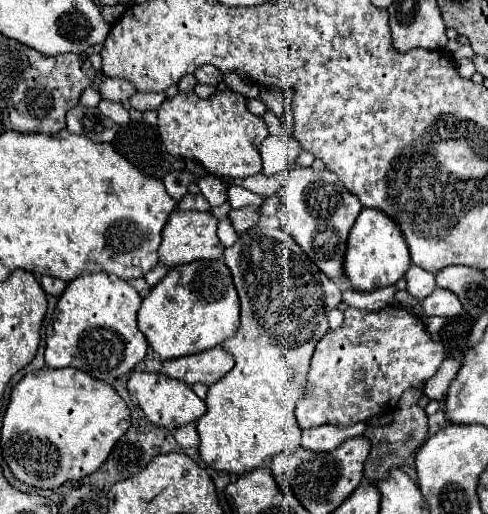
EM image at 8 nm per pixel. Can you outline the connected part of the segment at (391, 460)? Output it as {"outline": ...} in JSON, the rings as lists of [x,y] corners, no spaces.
{"outline":[[[408,389],[396,407],[394,413],[394,421],[386,427],[366,427],[364,437],[370,439],[370,453],[368,459],[364,463],[364,475],[368,481],[378,481],[388,477],[388,471],[394,467],[402,467],[404,461],[408,457],[412,457],[416,453],[416,449],[426,441],[426,433],[428,433],[428,417],[424,413],[424,409],[418,407],[418,399],[422,397],[422,389]]]}

